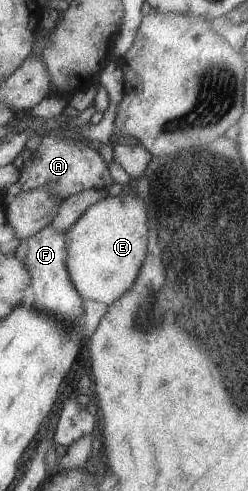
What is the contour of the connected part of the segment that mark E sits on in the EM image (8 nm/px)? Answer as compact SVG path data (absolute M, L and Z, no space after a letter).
M127 191L108 196L87 208L67 232L66 268L84 301L96 300L109 305L132 288L148 250L148 210L141 198Z

